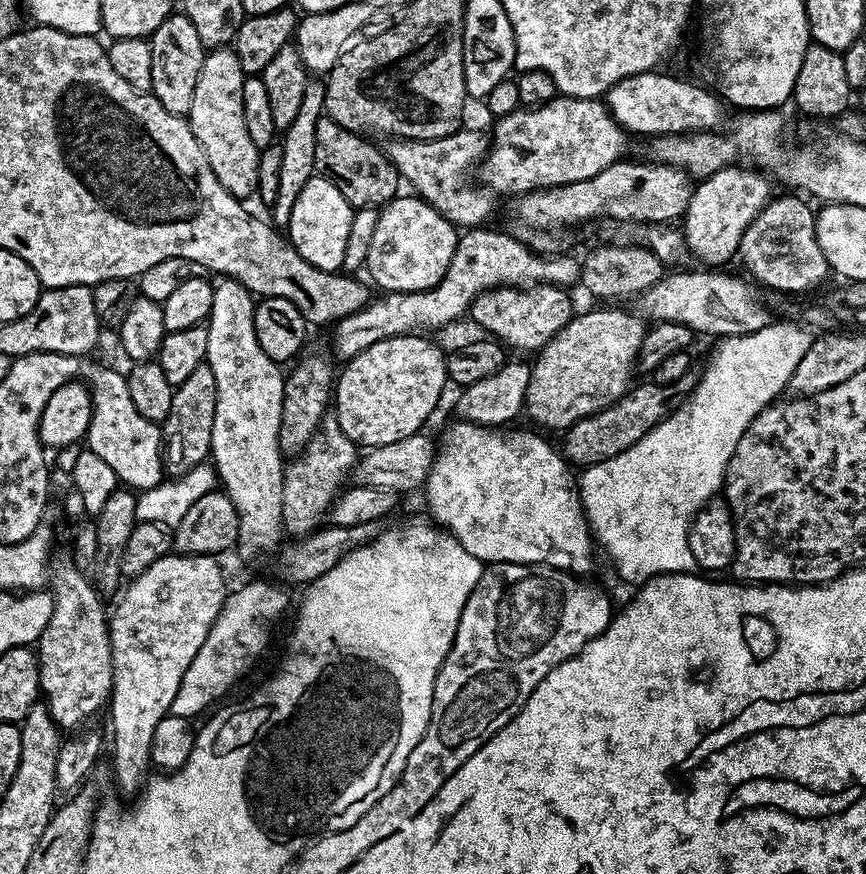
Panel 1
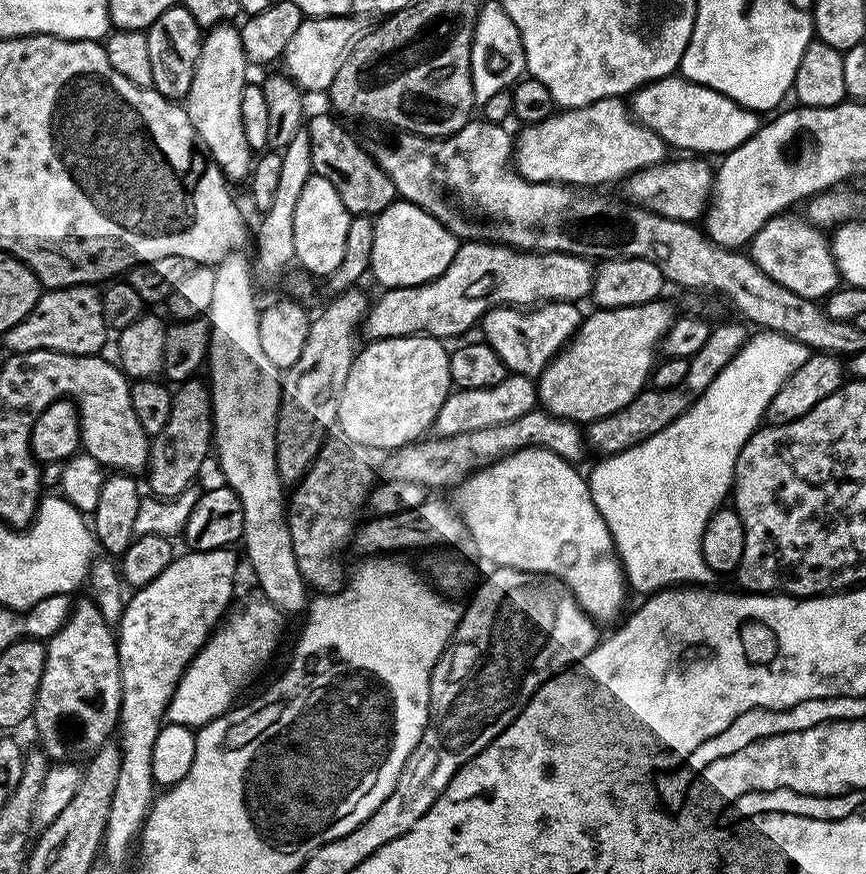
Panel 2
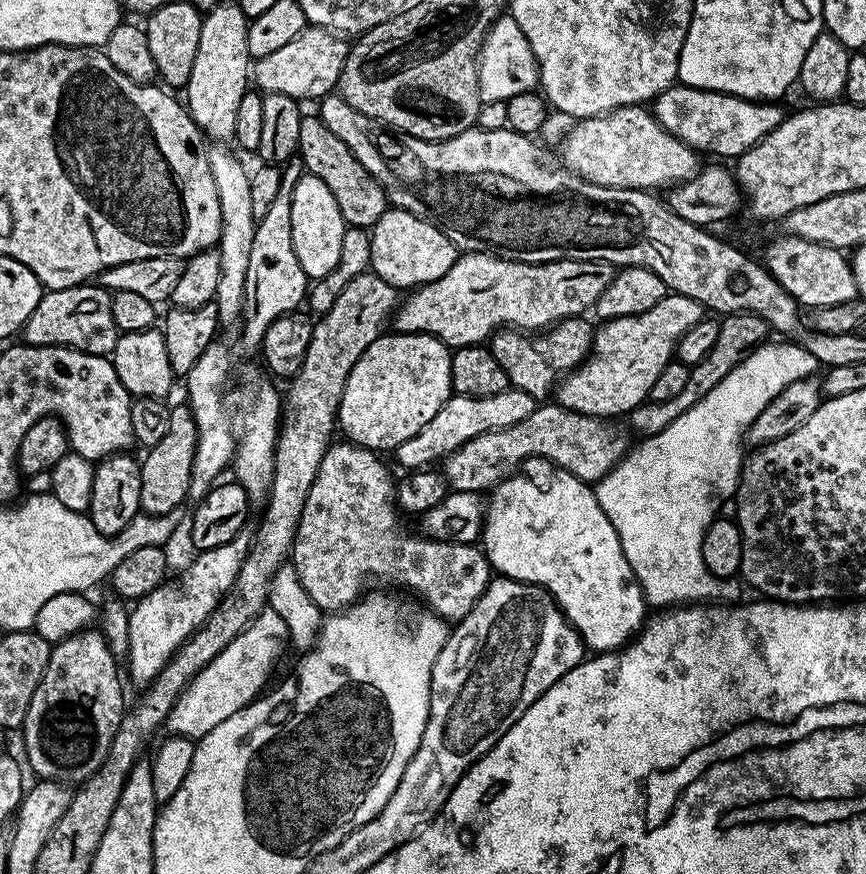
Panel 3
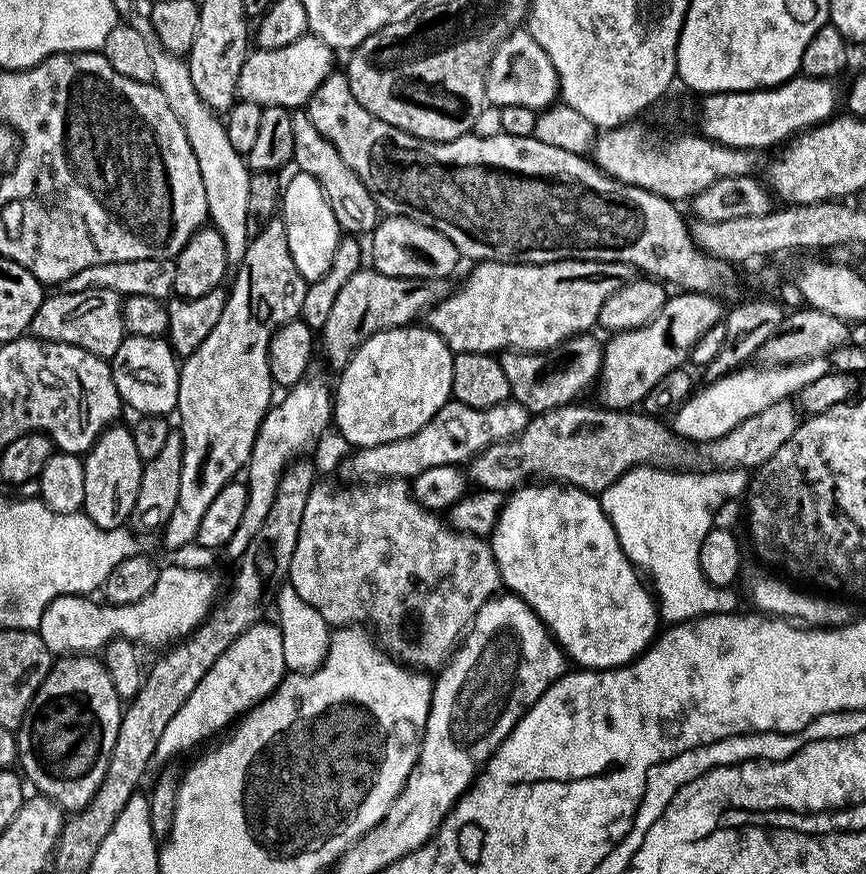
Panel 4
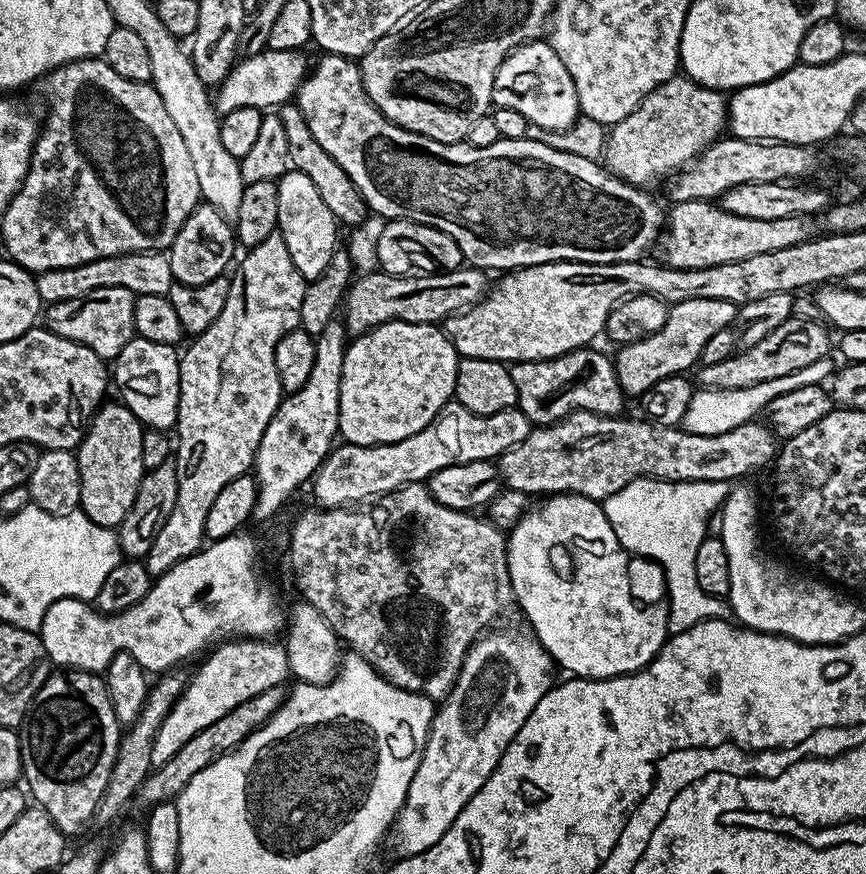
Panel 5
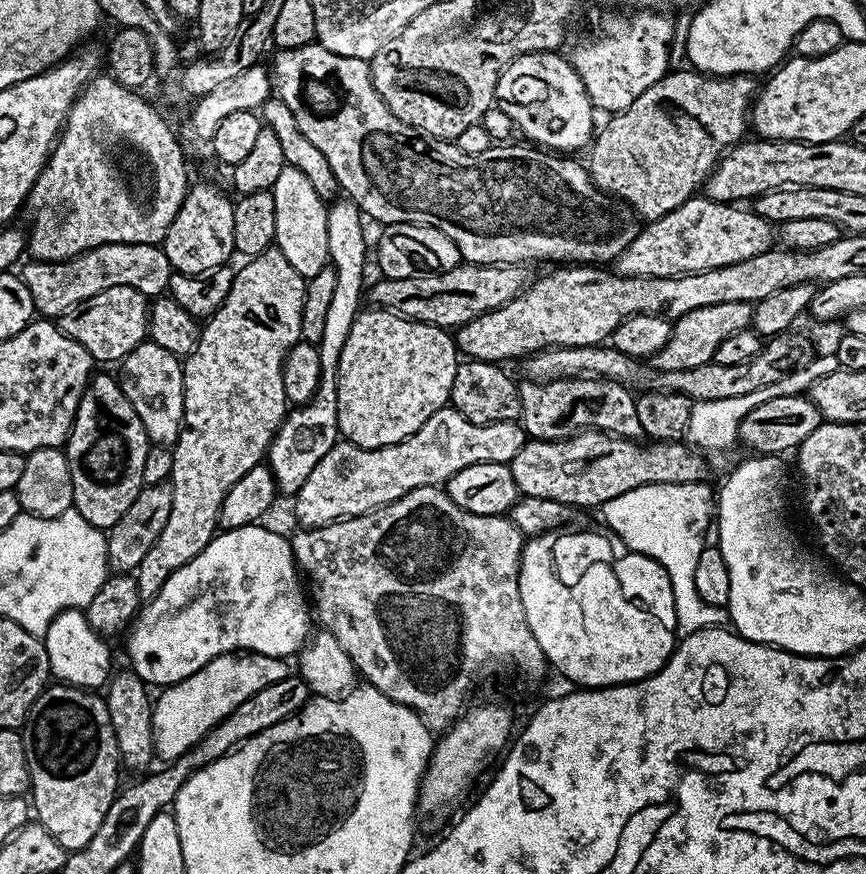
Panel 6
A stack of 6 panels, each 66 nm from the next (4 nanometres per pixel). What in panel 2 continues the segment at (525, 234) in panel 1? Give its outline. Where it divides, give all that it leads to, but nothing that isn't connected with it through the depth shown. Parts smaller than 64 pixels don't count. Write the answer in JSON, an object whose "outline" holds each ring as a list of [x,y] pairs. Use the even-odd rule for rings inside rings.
{"outline":[[[684,158],[661,162],[632,173],[623,181],[623,199],[629,204],[636,204],[648,212],[662,218],[670,218],[687,224],[699,221],[703,217],[712,198],[713,165],[708,165],[704,158]]]}

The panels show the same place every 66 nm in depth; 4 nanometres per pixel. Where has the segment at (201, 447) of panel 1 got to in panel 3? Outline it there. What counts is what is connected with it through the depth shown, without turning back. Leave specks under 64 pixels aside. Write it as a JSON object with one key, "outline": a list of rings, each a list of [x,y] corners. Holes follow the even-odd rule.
{"outline":[[[187,406],[172,408],[170,430],[158,446],[147,449],[139,461],[140,466],[140,512],[149,516],[171,516],[183,500],[189,499],[190,478],[194,466],[194,454],[198,446],[198,430],[192,409]]]}

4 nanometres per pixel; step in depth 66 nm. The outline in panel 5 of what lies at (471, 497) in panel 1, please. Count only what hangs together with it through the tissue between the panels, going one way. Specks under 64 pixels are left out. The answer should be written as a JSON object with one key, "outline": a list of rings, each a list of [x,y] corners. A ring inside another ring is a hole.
{"outline":[[[569,492],[548,494],[541,500],[540,508],[525,512],[506,536],[512,594],[532,623],[531,631],[553,661],[573,677],[609,680],[642,670],[670,635],[668,617],[659,607],[645,606],[632,596],[627,578],[630,556],[618,542],[601,501]]]}

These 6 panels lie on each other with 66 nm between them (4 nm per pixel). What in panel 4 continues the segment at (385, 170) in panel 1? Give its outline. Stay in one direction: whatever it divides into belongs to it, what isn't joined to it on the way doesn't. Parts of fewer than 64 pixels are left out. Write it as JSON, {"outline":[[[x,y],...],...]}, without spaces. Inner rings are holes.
{"outline":[[[296,110],[292,112],[292,121],[294,122],[294,154],[292,159],[295,167],[299,171],[310,174],[318,186],[326,194],[330,202],[330,210],[334,210],[334,218],[338,218],[338,226],[341,233],[357,238],[367,237],[376,229],[376,225],[382,219],[380,207],[376,204],[374,194],[366,190],[366,182],[346,166],[342,154],[334,150],[334,146],[318,130],[314,130],[314,122],[310,122],[307,111]]]}

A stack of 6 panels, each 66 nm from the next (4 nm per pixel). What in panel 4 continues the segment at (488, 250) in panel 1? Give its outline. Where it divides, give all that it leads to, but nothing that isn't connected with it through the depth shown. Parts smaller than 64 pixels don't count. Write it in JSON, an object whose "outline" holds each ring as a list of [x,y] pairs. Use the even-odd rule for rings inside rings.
{"outline":[[[482,260],[471,265],[472,273],[461,282],[460,288],[453,287],[448,296],[442,302],[438,302],[426,314],[427,327],[437,332],[446,342],[448,349],[452,353],[458,352],[486,352],[489,354],[499,354],[505,350],[514,352],[531,352],[533,354],[548,354],[558,345],[563,344],[572,336],[578,336],[582,332],[595,329],[597,327],[596,319],[598,310],[602,310],[602,302],[614,294],[623,284],[628,284],[634,279],[634,269],[631,264],[622,262],[598,262],[597,260],[559,260],[553,264],[503,264],[493,260]]]}

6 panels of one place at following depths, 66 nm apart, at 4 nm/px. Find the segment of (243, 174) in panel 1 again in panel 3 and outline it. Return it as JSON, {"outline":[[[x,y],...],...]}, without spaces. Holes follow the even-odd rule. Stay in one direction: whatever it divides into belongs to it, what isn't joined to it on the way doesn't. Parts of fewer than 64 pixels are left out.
{"outline":[[[221,2],[216,8],[207,9],[202,22],[202,38],[198,38],[198,55],[190,69],[190,78],[186,85],[188,115],[200,127],[201,133],[212,142],[228,142],[234,137],[234,122],[238,119],[238,102],[250,91],[250,57],[246,46],[249,17],[240,9],[239,3]]]}

